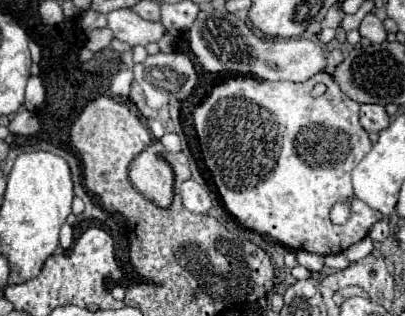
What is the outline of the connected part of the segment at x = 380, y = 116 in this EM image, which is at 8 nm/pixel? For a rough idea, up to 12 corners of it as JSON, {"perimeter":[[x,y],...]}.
{"perimeter":[[361,104],[359,122],[367,132],[389,126],[381,104]]}

